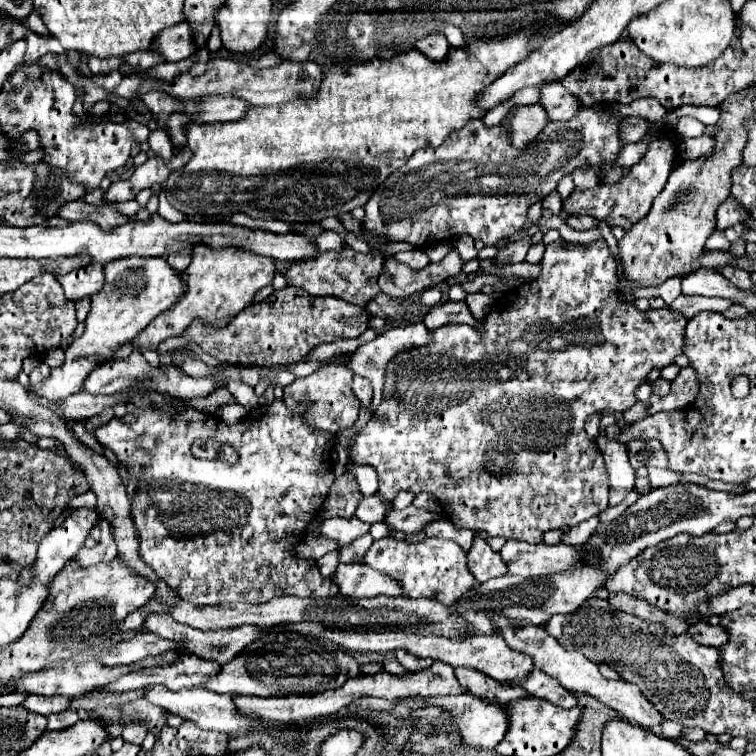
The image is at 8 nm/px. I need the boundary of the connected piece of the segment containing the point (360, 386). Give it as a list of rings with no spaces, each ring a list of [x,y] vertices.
[[[355,376],[353,378],[353,390],[355,390],[355,398],[361,400],[361,406],[373,414],[373,408],[371,408],[371,400],[373,400],[373,388],[371,388],[371,382],[363,376]]]

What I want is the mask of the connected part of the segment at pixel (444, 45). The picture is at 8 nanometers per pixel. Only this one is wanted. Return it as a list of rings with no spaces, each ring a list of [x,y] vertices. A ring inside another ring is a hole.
[[[443,34],[423,36],[421,40],[417,40],[415,48],[417,48],[419,52],[423,52],[429,60],[435,60],[435,62],[447,60],[449,50],[451,50],[451,46],[449,46],[449,42],[447,42],[447,38],[445,38]]]

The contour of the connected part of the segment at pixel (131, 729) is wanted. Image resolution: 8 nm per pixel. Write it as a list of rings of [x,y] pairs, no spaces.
[[[133,720],[133,722],[123,724],[123,738],[125,738],[125,742],[141,744],[145,734],[147,734],[147,724],[143,720]]]

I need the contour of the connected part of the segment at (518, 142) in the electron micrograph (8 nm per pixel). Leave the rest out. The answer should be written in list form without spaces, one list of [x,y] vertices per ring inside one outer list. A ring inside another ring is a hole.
[[[539,104],[519,106],[507,116],[509,140],[515,148],[525,148],[549,122],[547,112]]]

